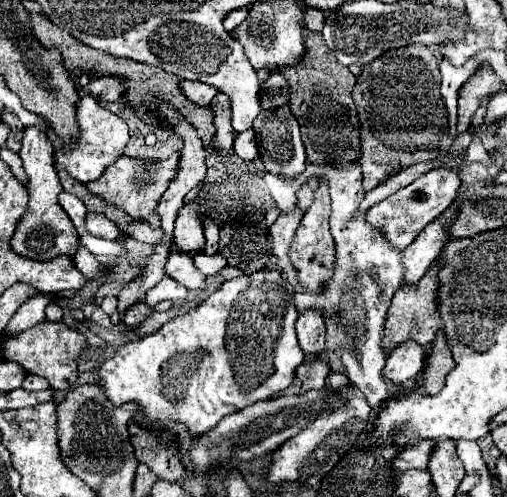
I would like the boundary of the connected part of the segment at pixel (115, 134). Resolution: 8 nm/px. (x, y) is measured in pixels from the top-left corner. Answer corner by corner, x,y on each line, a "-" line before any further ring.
85,94
77,102
77,124
79,124
77,140
71,146
65,144
61,150
57,150
55,160
65,172
69,170
69,176
85,184
99,178
107,166
111,166
113,162
117,162
117,158
123,156
123,150
129,142
129,130
119,116
99,106
91,94

